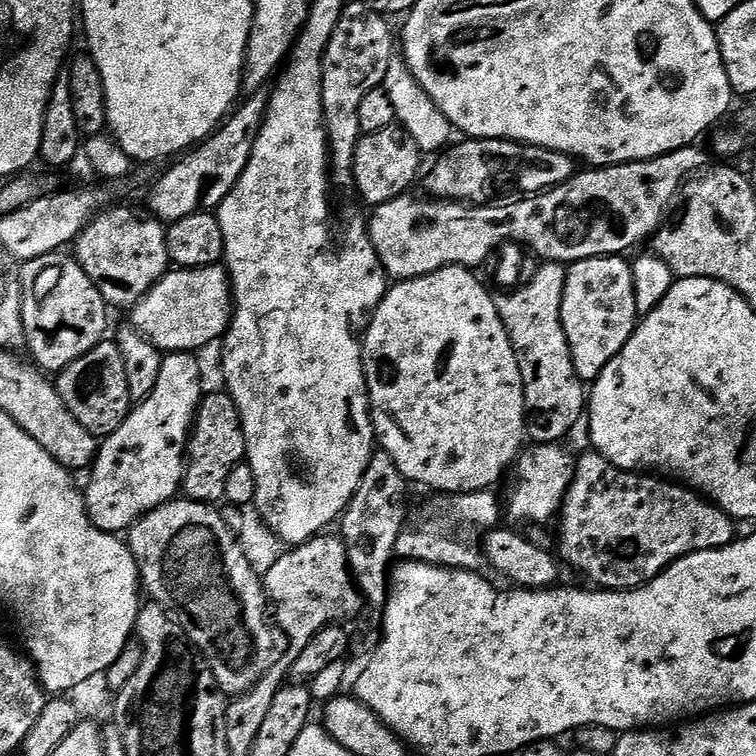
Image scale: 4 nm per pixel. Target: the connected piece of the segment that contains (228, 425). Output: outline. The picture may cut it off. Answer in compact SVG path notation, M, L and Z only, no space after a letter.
M209 391L200 401L186 453L182 492L187 499L198 500L201 504L215 505L216 500L224 500L226 478L230 478L230 470L234 470L245 459L244 431L240 425L238 406L227 391L219 391Z

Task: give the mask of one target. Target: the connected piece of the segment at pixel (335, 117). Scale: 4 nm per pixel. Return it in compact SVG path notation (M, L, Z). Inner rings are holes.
M345 3L344 10L338 18L338 26L334 26L334 34L330 34L330 42L324 51L322 66L322 106L324 107L324 128L328 131L328 147L331 155L344 162L351 161L362 135L358 126L358 110L370 90L381 87L388 76L388 65L393 59L392 28L389 17L383 12L376 12L367 4Z

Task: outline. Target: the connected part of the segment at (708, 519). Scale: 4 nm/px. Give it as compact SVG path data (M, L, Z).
M588 450L584 457L576 460L576 475L560 506L559 524L559 559L589 576L596 583L593 585L604 590L640 588L667 570L675 560L681 560L691 552L725 548L736 536L732 517L693 489L652 474L626 472L595 450Z

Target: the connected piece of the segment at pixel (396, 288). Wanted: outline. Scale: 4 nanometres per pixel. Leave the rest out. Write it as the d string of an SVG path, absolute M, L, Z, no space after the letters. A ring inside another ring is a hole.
M443 268L437 272L431 272L425 276L419 276L413 280L401 280L393 283L389 287L388 292L382 298L382 302L376 307L375 312L372 313L368 327L362 336L362 355L364 358L364 377L368 383L368 403L372 405L372 425L376 431L376 443L386 454L390 454L390 458L394 458L394 466L398 466L398 470L402 470L404 479L409 482L417 480L420 484L425 484L428 488L433 488L436 492L441 494L455 494L482 491L484 489L491 489L496 486L500 480L500 475L504 471L507 473L509 469L515 465L522 449L526 444L526 413L524 411L524 387L522 386L522 374L518 370L518 358L514 354L514 346L510 342L510 338L506 334L506 326L502 322L502 318L498 314L498 306L496 305L496 296L493 293L488 293L488 288L482 281L476 277L477 273L471 268Z

